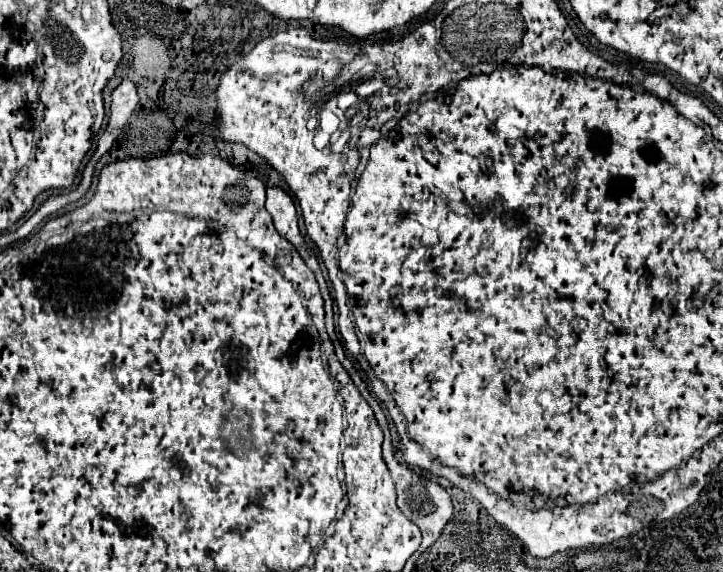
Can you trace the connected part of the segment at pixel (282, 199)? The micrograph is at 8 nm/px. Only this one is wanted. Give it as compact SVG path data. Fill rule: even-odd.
M268 187L266 209L272 215L276 231L296 247L296 251L302 255L304 263L314 271L316 279L322 279L322 269L318 265L318 259L314 257L312 249L306 245L304 237L300 235L298 215L296 215L296 207L294 207L292 197L286 191L282 191L280 187Z

